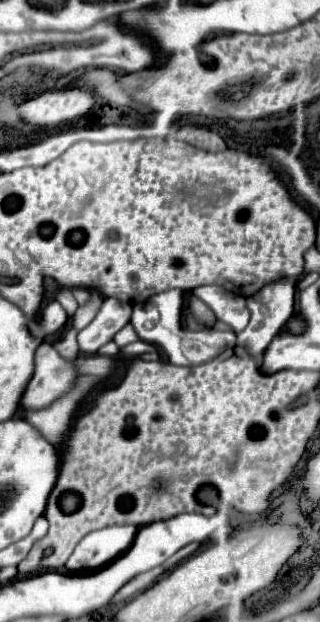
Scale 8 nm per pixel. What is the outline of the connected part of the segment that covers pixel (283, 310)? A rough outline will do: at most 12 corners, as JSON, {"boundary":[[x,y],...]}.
{"boundary":[[281,279],[247,299],[251,321],[237,345],[261,361],[295,311],[295,285]]}

